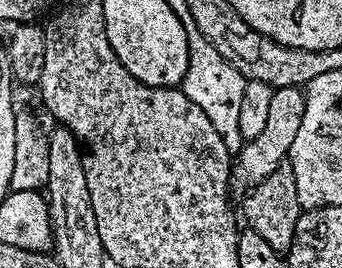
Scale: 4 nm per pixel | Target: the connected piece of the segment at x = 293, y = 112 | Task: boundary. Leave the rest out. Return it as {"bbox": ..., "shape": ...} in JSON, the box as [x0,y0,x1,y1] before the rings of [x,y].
{"bbox":[231,87,305,195],"shape":[[[282,87],[273,89],[270,95],[270,112],[266,118],[264,129],[252,141],[243,142],[238,152],[231,158],[231,192],[247,195],[254,186],[262,183],[274,167],[289,160],[294,139],[297,138],[298,127],[302,124],[305,114],[305,90],[301,87]]]}

